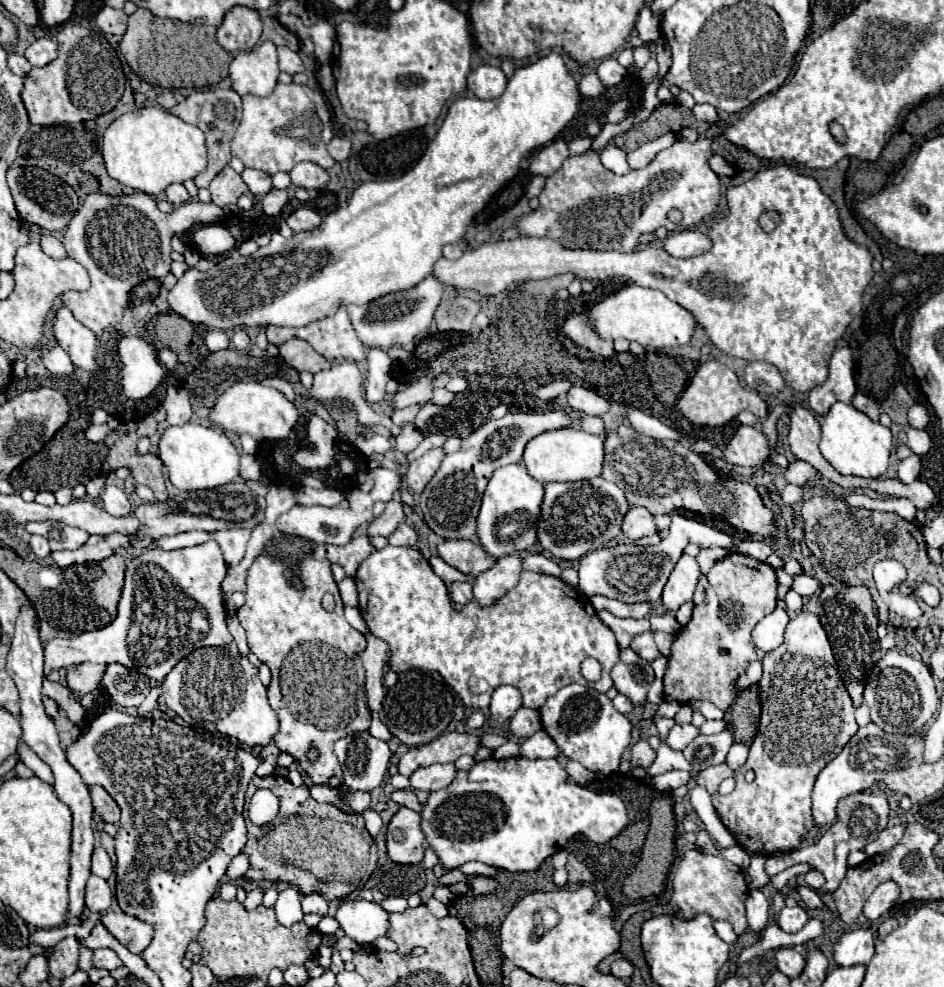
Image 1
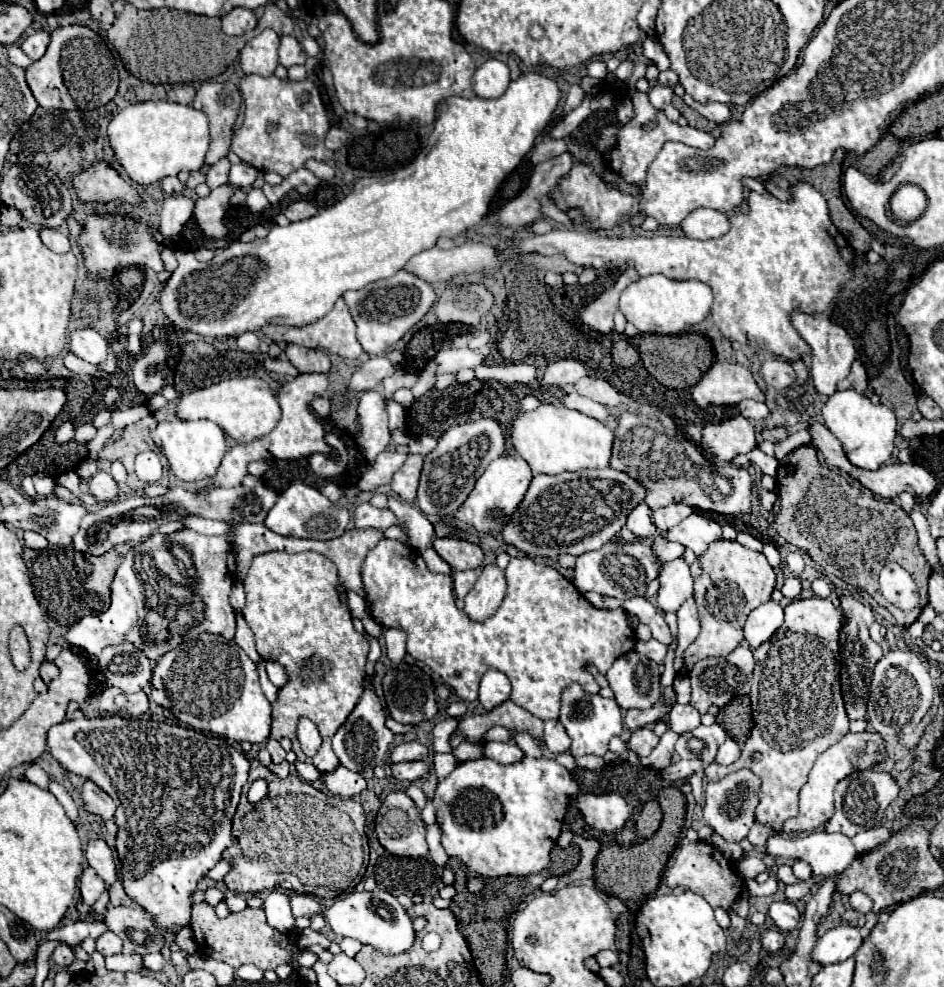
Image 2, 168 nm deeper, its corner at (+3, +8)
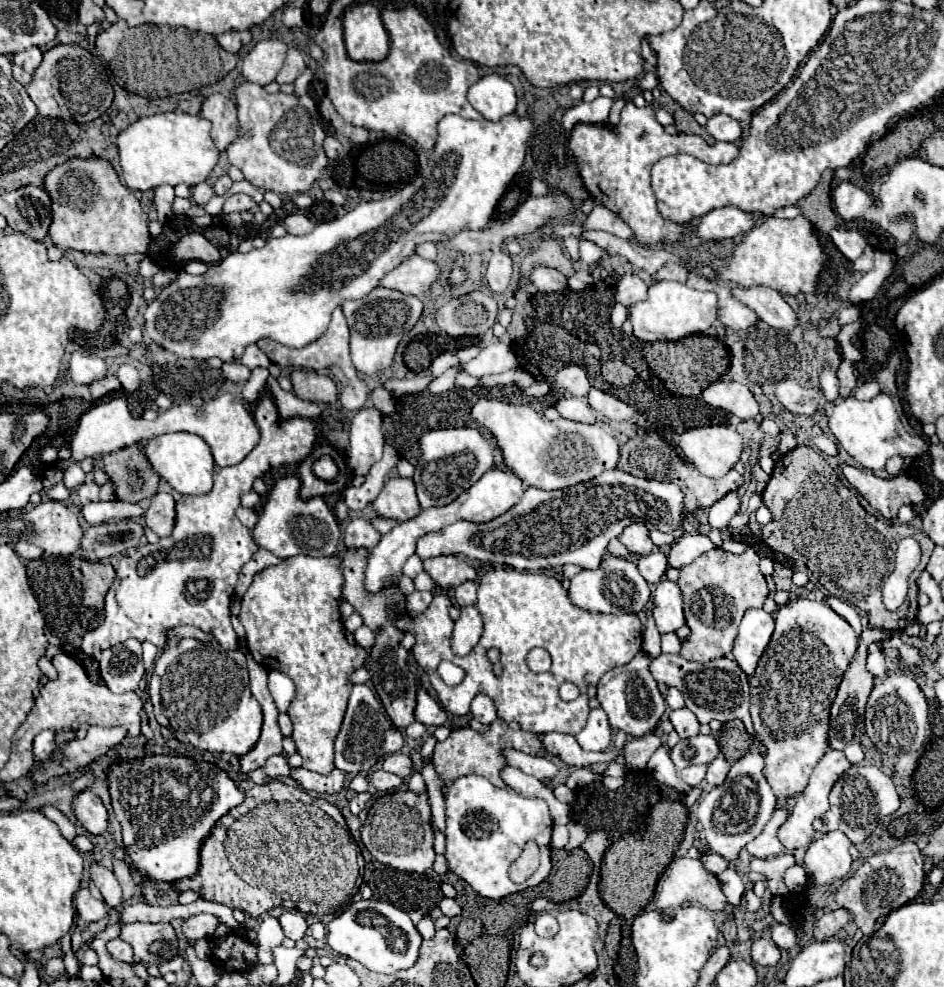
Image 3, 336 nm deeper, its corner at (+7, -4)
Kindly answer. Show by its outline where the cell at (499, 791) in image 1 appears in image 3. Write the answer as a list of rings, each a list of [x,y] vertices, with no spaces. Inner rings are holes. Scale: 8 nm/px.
[[[466,775],[454,781],[446,793],[446,859],[452,873],[472,885],[472,889],[488,899],[500,899],[510,893],[540,885],[550,865],[550,833],[552,819],[548,805],[542,799],[526,799],[510,787],[496,787],[486,777]],[[534,839],[542,851],[540,867],[524,881],[514,883],[508,877],[510,863],[522,853],[526,841]]]

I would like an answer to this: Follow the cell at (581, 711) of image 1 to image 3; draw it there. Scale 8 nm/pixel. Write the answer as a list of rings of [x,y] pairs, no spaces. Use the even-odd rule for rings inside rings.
[[[592,709],[588,715],[586,727],[576,735],[584,751],[606,751],[612,743],[610,723],[602,709]]]

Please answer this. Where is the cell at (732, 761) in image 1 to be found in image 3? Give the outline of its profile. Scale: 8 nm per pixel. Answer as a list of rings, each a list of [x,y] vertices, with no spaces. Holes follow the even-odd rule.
[[[718,755],[710,765],[708,765],[708,773],[706,773],[706,781],[716,787],[716,785],[722,785],[726,775],[730,771],[730,763],[724,759],[724,755]]]

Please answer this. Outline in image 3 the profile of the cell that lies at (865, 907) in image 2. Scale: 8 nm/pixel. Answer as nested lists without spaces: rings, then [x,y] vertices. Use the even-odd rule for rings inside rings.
[[[836,909],[836,911],[824,913],[822,919],[814,927],[814,939],[826,941],[826,939],[834,937],[848,921],[850,921],[850,913],[846,909]]]

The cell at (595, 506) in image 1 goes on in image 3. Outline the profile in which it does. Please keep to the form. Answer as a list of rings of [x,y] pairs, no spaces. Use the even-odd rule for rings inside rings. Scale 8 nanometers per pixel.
[[[604,471],[602,475],[560,491],[542,491],[530,487],[522,499],[498,519],[472,523],[460,519],[442,531],[432,531],[416,541],[420,559],[438,555],[466,555],[478,561],[490,561],[514,569],[558,569],[574,563],[584,569],[596,569],[612,537],[618,537],[630,523],[642,521],[648,529],[672,533],[688,523],[682,511],[684,495],[674,483],[642,479],[626,471]]]

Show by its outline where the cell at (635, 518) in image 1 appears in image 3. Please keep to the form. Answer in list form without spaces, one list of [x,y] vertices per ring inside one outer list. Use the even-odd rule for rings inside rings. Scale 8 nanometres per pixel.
[[[632,523],[628,525],[622,535],[620,541],[626,545],[626,549],[634,555],[648,555],[654,551],[654,543],[648,537],[648,529],[644,523]]]

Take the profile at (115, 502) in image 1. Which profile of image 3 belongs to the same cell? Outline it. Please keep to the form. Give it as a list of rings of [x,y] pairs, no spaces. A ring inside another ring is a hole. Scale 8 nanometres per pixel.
[[[88,479],[86,483],[82,483],[78,487],[78,497],[80,497],[80,503],[82,505],[92,503],[92,501],[98,501],[98,493],[100,493],[100,487],[92,479]]]

